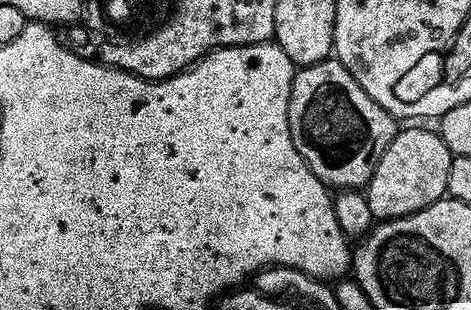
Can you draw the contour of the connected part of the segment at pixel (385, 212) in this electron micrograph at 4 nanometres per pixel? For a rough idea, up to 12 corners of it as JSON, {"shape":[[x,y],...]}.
{"shape":[[408,125],[366,188],[376,221],[445,198],[454,156],[435,130]]}

